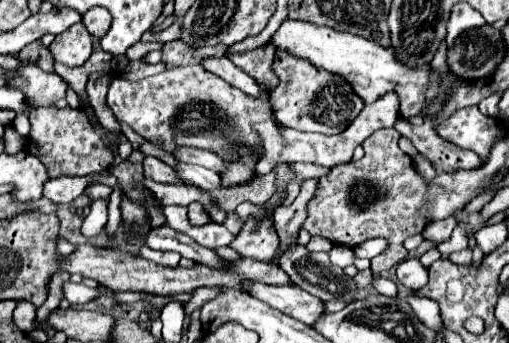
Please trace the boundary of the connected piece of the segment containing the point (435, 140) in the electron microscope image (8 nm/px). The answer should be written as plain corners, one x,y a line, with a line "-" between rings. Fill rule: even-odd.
398,118
394,128
402,136
412,140
416,150
432,162
436,172
456,172
462,168
470,170
480,166
480,158
474,152
462,150
446,140
440,140
440,136
434,132
434,124
430,118
424,118
422,126
412,126
404,118

